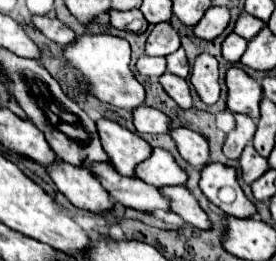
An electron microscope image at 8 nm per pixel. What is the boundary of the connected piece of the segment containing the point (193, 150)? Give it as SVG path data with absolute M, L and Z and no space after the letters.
M178 126L178 128L170 128L170 136L176 142L180 156L194 168L202 168L206 162L210 162L208 142L206 138L202 138L202 134L192 132L190 128Z

